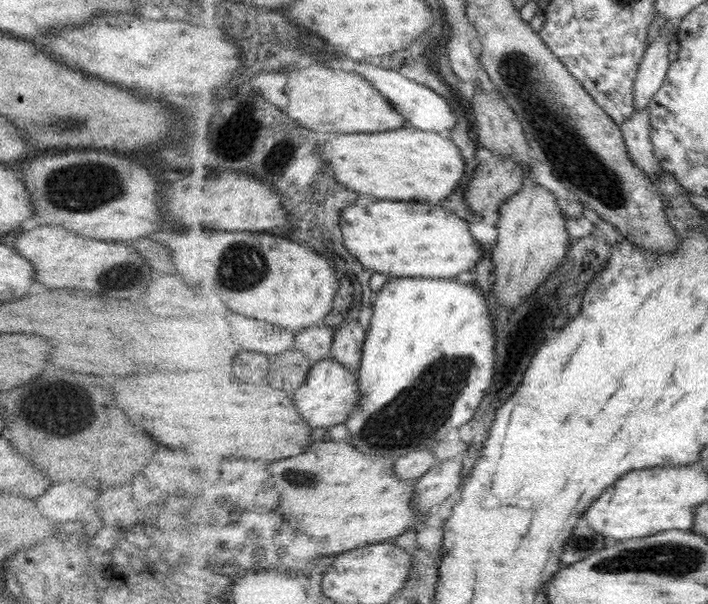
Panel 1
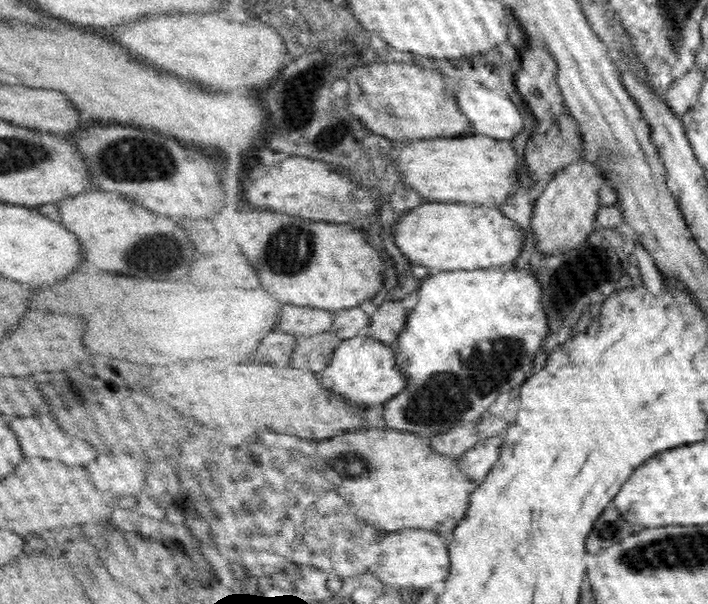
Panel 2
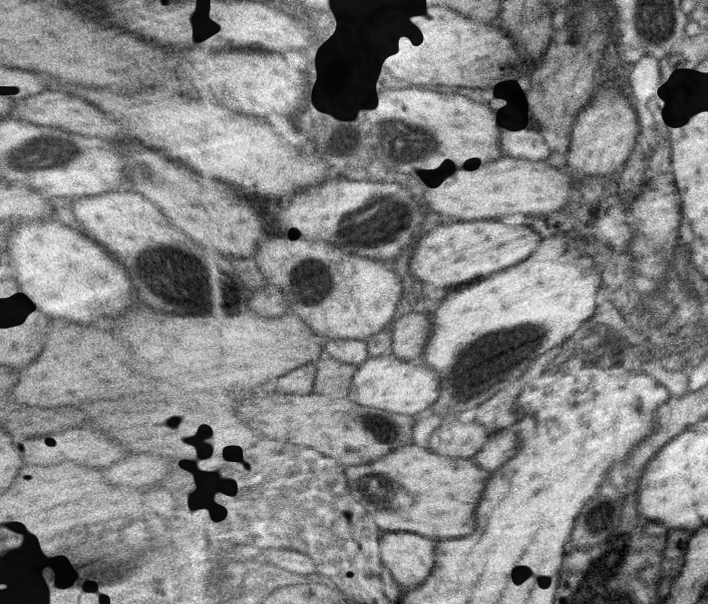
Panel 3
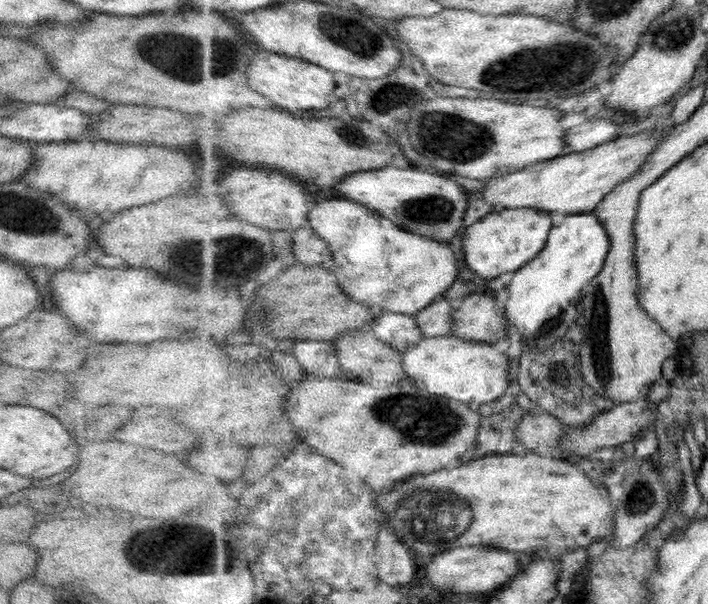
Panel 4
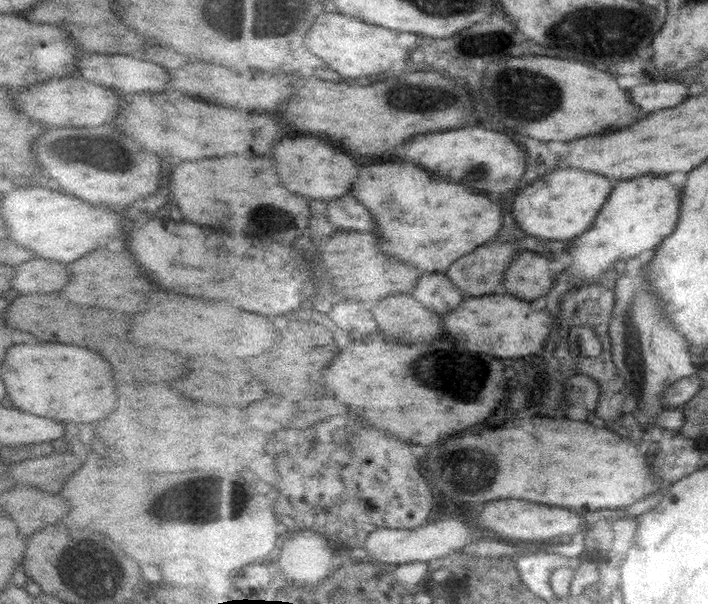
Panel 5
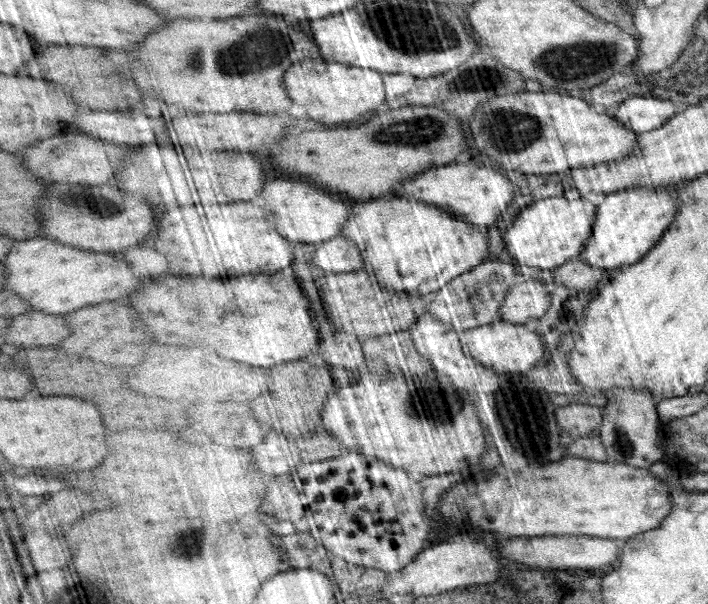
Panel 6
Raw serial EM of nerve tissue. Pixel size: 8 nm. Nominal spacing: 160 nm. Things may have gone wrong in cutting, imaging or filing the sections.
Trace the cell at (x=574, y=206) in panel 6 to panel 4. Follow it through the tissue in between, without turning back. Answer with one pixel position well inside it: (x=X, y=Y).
(x=506, y=241)

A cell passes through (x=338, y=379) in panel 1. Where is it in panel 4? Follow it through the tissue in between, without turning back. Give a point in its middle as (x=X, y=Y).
(x=467, y=372)

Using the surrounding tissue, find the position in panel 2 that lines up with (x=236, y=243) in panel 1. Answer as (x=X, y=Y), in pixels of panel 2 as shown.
(x=270, y=229)

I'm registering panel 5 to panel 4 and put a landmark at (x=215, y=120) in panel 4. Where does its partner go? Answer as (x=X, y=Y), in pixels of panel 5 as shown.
(x=252, y=81)

